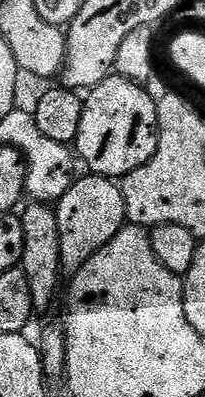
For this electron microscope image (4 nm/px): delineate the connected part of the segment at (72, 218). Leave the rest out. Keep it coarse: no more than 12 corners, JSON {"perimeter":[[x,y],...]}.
{"perimeter":[[84,174],[54,208],[74,273],[123,230],[123,188]]}

